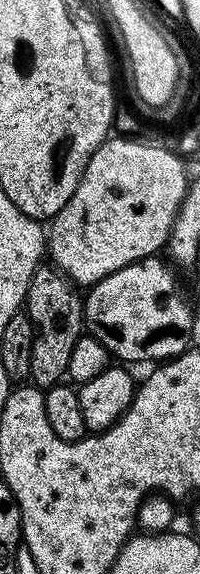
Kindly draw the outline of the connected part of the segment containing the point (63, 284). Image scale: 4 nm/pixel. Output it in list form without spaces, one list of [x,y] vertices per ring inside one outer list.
[[[42,265],[31,277],[23,311],[33,326],[29,379],[35,387],[42,389],[54,387],[68,376],[75,341],[79,341],[79,337],[86,330],[85,301],[82,292],[56,267]]]

